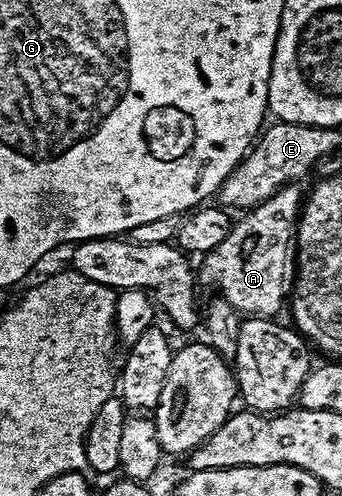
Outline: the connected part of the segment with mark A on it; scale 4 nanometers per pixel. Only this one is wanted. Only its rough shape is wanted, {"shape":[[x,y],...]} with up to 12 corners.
{"shape":[[283,184],[203,256],[238,313],[291,296],[303,192]]}

